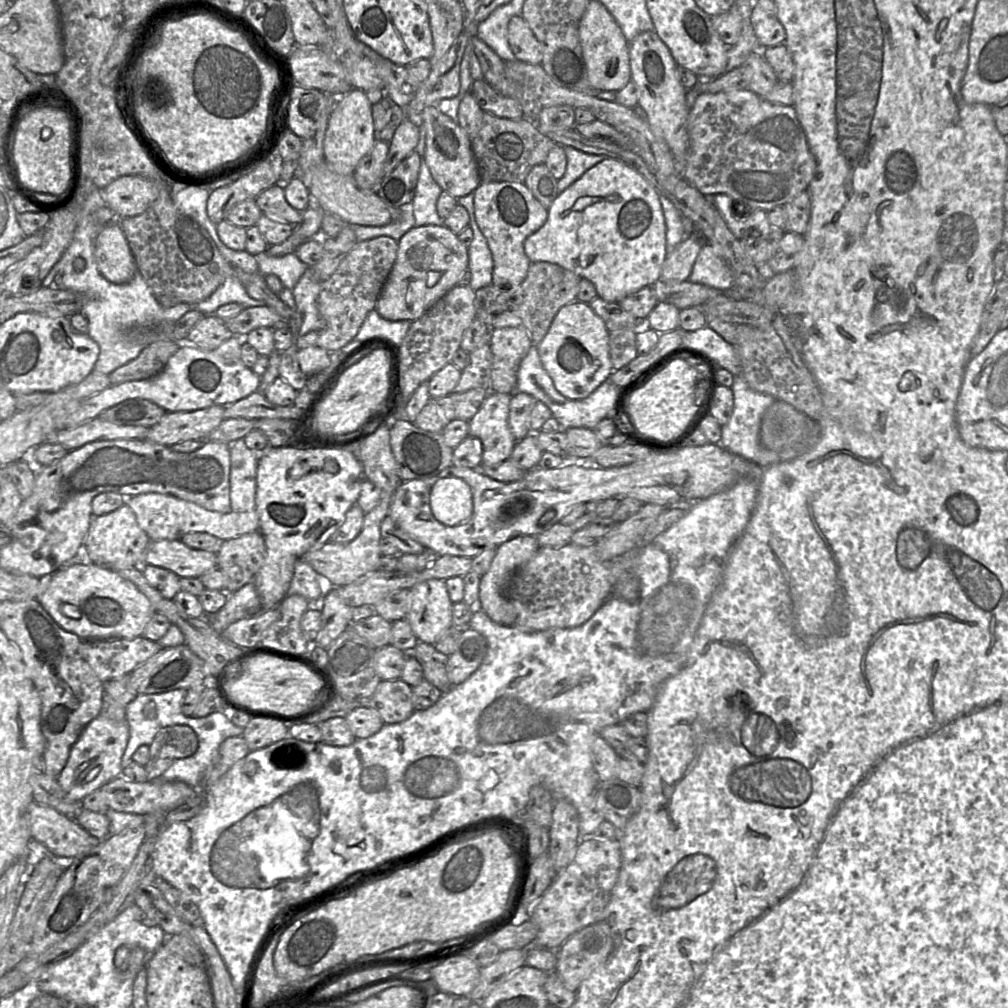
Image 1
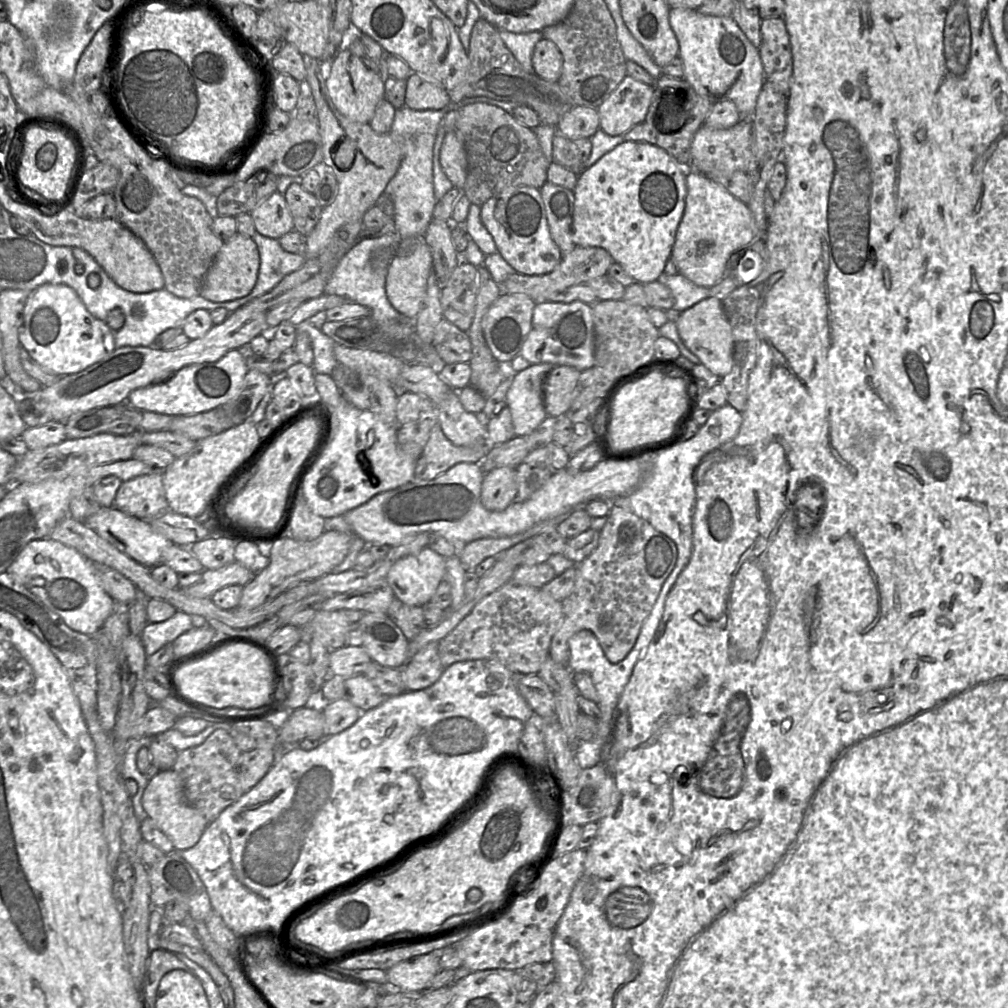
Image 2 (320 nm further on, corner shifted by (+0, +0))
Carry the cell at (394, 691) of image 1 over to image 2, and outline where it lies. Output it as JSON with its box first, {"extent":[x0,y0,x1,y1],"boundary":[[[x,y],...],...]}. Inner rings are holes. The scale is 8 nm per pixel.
{"extent":[344,674,386,712],"boundary":[[[364,674],[345,678],[344,689],[344,698],[362,712],[379,706],[386,698]]]}

